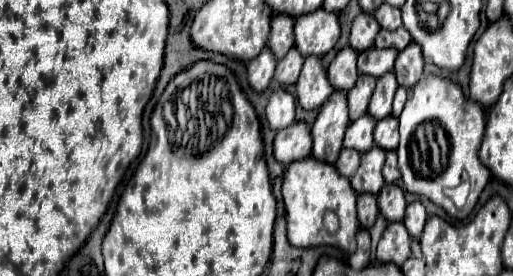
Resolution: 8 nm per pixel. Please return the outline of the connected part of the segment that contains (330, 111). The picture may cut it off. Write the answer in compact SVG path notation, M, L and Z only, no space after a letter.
M335 90L329 100L319 108L319 116L311 126L313 158L335 164L339 150L343 148L343 134L347 126L347 92Z

